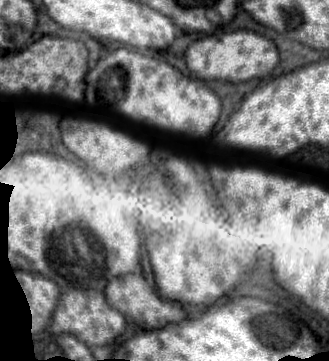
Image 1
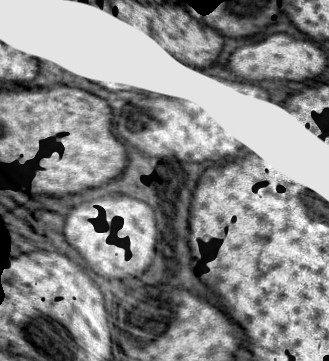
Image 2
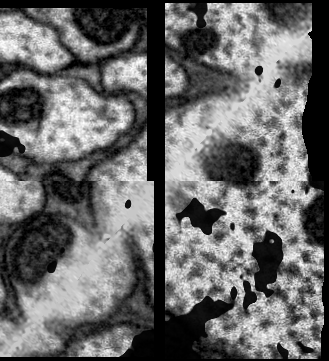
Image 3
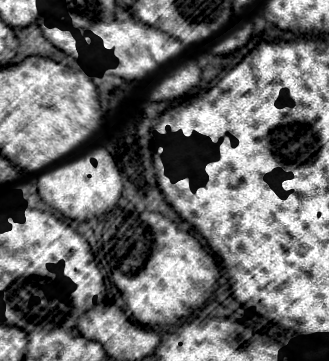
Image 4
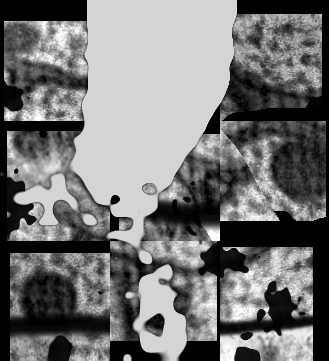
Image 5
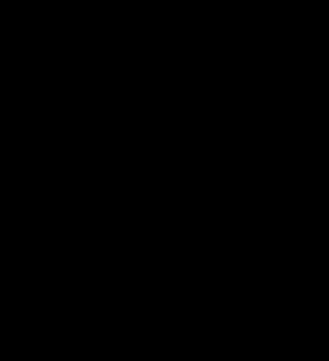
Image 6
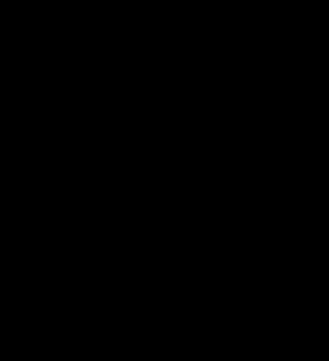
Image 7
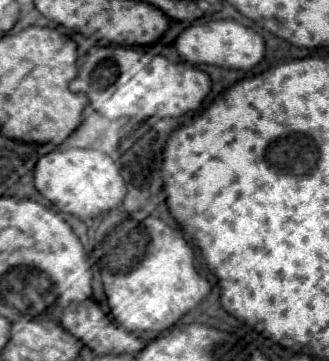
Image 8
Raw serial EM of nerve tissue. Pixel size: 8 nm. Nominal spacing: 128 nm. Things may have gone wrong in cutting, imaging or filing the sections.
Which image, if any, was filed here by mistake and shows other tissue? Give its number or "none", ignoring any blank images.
none

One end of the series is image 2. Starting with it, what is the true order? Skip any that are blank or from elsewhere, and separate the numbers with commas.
2, 4, 8, 1, 3, 5

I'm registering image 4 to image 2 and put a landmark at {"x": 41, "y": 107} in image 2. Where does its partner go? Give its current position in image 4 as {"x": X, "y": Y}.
{"x": 26, "y": 82}

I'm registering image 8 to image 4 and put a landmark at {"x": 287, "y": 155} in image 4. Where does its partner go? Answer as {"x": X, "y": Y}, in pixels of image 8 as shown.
{"x": 288, "y": 164}

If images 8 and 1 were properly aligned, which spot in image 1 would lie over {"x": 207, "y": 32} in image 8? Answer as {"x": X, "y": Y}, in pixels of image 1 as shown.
{"x": 223, "y": 41}

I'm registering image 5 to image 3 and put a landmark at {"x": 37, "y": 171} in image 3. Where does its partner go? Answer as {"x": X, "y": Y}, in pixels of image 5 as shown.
{"x": 200, "y": 170}

